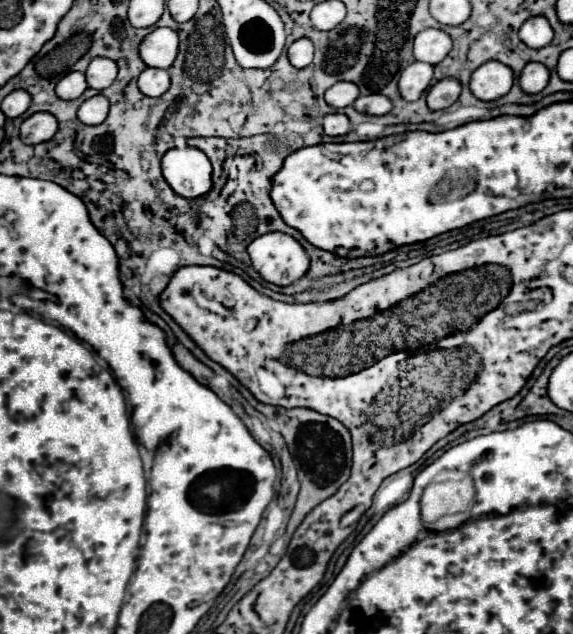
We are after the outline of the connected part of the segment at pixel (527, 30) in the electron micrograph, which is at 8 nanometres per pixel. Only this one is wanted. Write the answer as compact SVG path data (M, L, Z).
M544 16L528 18L520 28L520 40L530 48L544 48L554 38L554 30L550 28Z

